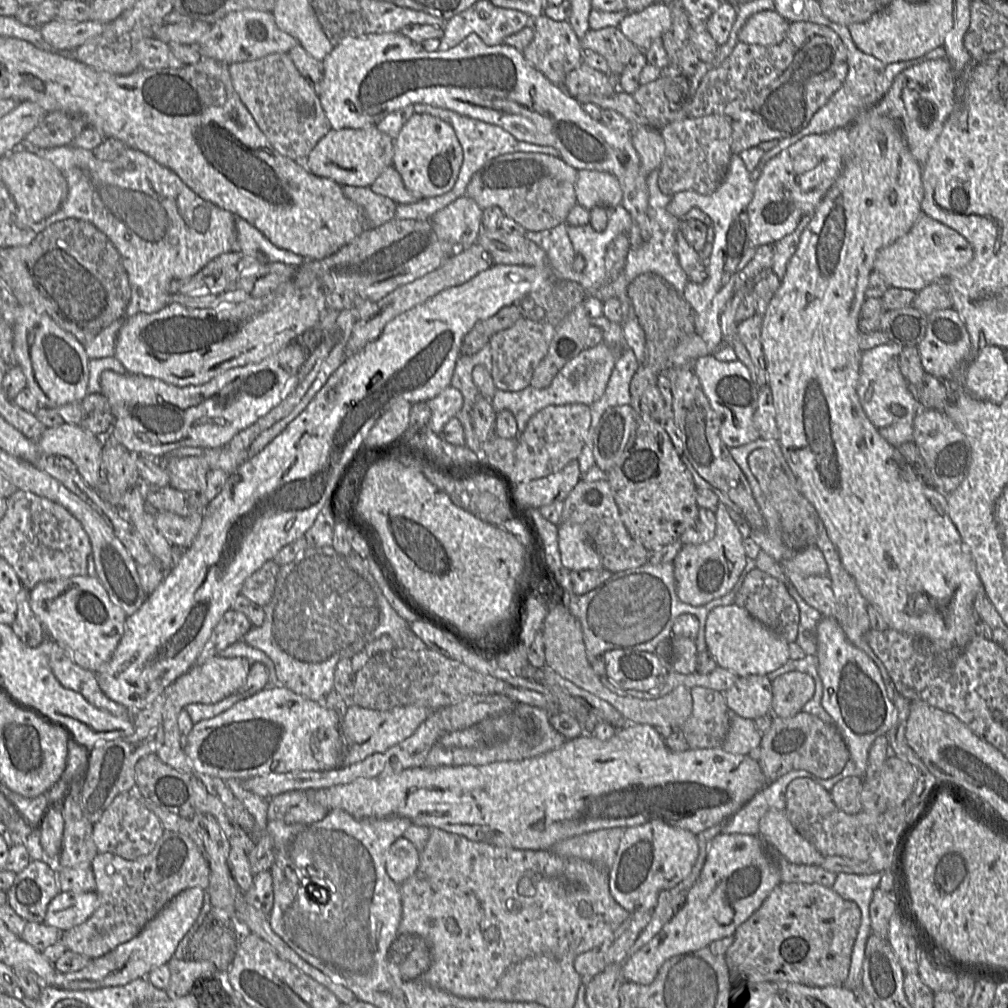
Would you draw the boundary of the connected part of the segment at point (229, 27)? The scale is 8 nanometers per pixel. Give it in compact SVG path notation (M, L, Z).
M241 10L215 21L209 33L197 44L202 57L213 58L228 65L256 60L274 53L288 53L297 40L278 28L271 12Z

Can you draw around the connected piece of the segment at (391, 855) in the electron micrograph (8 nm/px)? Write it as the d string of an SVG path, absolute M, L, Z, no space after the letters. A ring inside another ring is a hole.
M401 836L386 854L386 872L397 884L403 884L419 866L420 852L406 838Z

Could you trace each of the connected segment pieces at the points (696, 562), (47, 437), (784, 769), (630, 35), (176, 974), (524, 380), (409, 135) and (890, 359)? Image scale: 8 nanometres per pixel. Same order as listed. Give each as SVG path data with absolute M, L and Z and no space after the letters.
M724 503L715 508L715 534L708 542L694 545L685 544L674 557L672 564L679 599L692 606L704 605L728 593L743 571L747 556L743 547L743 537L731 519Z
M63 423L45 428L37 446L44 456L69 458L86 484L99 493L102 438L80 426Z
M806 712L788 718L773 717L769 729L762 734L759 749L758 762L766 784L792 770L805 770L821 779L829 779L838 775L850 759L849 750L836 726Z
M655 3L641 12L627 15L618 28L628 40L641 51L645 51L655 39L661 38L670 26L670 6L665 3Z
M172 958L168 966L171 977L166 992L170 999L178 999L191 993L192 986L198 979L203 980L215 974L221 974L216 966L208 961Z
M521 318L512 327L494 334L491 347L491 376L495 387L502 391L517 392L530 385L533 372L546 356L556 326Z
M414 113L394 140L392 167L400 174L405 188L418 200L448 193L457 180L462 162L463 150L453 127L449 123L428 114Z
M888 342L886 344L882 344L874 348L871 348L869 350L865 350L861 353L860 366L859 366L858 399L859 399L860 405L865 415L867 416L868 420L872 423L872 425L875 427L878 433L893 447L898 447L901 444L906 443L906 442L911 442L911 441L913 442L914 418L921 411L921 409L929 409L929 408L923 408L922 405L915 399L915 397L909 390L906 380L901 374L900 367L899 367L899 356L901 354L902 349L903 349L902 346L895 344L893 342Z

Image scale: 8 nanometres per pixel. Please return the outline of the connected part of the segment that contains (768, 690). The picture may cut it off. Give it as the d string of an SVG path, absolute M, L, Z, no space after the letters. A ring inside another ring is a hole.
M766 675L737 677L724 696L733 715L754 720L772 712L772 682Z

